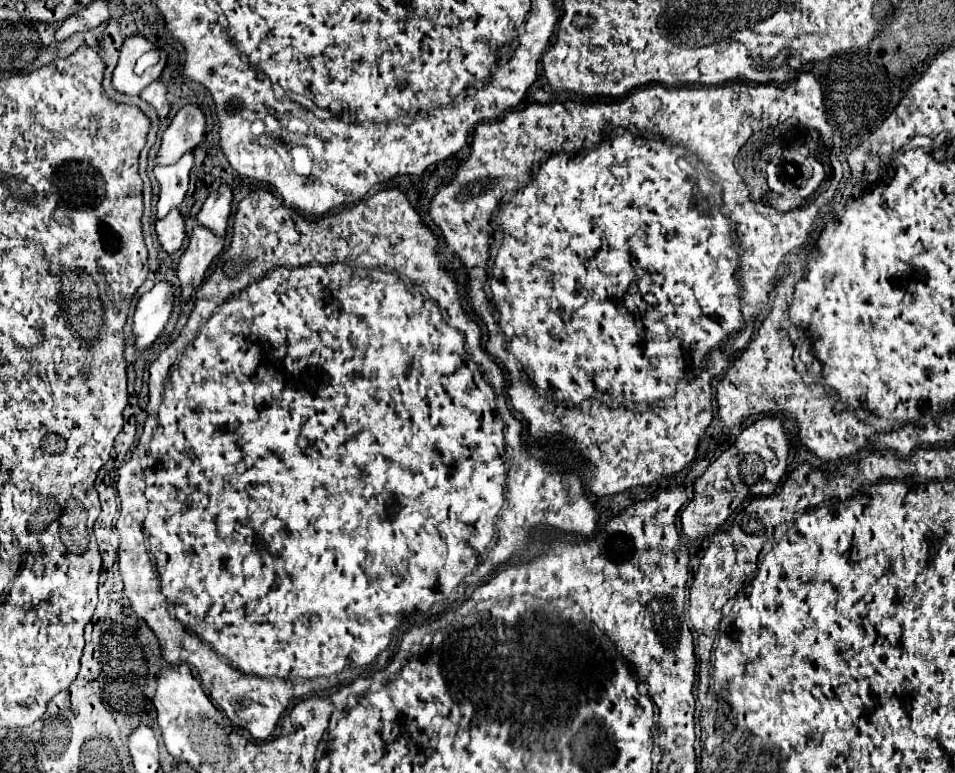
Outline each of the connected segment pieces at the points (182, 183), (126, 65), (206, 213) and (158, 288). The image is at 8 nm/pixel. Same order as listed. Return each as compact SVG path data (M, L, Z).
M193 151L185 153L175 165L153 169L159 183L159 201L157 201L157 219L163 219L171 209L177 209L185 197L189 185L189 173L193 167Z
M127 37L119 51L119 61L111 79L115 91L123 95L139 95L147 85L157 81L165 67L165 57L159 61L160 55L161 51L145 37Z
M221 185L219 191L207 197L195 219L201 227L205 229L209 227L213 233L217 233L217 237L221 237L225 235L229 215L231 215L231 189L227 185Z
M167 281L155 283L155 287L143 293L137 301L133 315L133 347L135 353L145 351L163 331L173 309L173 287Z

